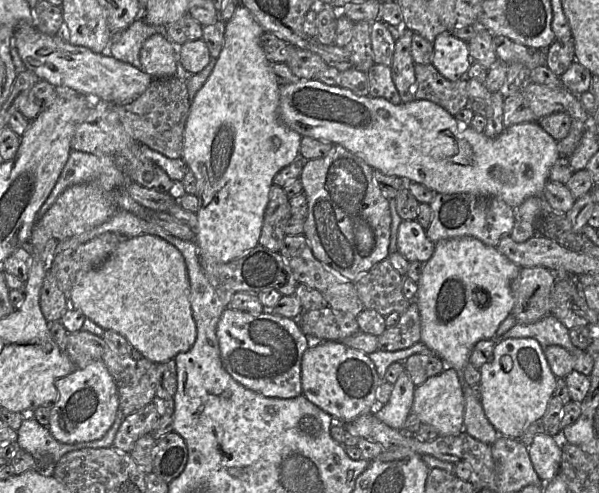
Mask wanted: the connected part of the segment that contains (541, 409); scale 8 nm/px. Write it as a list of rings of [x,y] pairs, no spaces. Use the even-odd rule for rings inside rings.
[[[508,338],[498,341],[493,350],[493,358],[480,369],[480,402],[489,422],[499,435],[517,439],[527,426],[543,417],[548,402],[556,388],[557,377],[552,372],[544,354],[544,348],[533,338]]]

